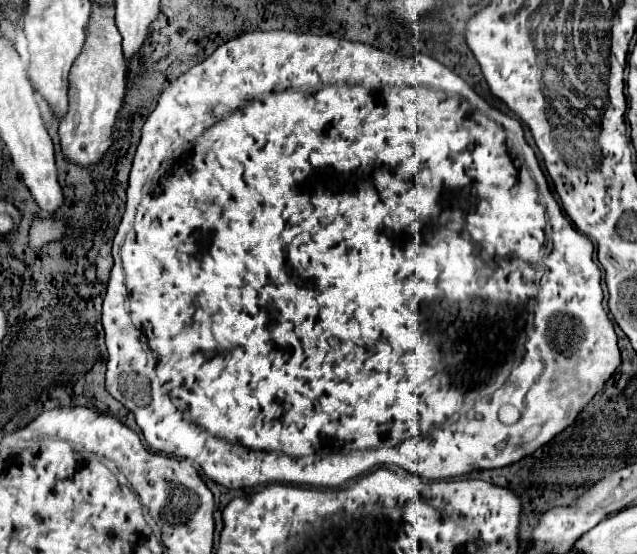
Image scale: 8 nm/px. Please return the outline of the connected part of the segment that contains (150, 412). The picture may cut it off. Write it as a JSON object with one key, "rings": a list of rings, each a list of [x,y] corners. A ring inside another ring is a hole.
{"rings":[[[255,31],[255,33],[243,33],[243,37],[235,37],[235,39],[231,39],[231,41],[227,41],[227,43],[225,43],[225,45],[221,45],[221,47],[217,47],[217,51],[215,51],[215,53],[213,53],[213,55],[211,55],[211,57],[207,57],[207,59],[205,59],[205,61],[203,61],[203,63],[199,63],[199,65],[195,65],[195,67],[191,67],[191,69],[189,69],[189,71],[187,71],[187,73],[185,73],[185,75],[181,75],[181,77],[179,77],[179,79],[177,79],[177,81],[173,81],[173,83],[171,83],[171,85],[169,85],[169,87],[167,87],[167,89],[165,89],[165,91],[163,91],[163,93],[161,93],[161,97],[159,97],[159,103],[157,103],[157,107],[155,107],[155,111],[153,111],[153,113],[151,113],[151,115],[149,115],[149,119],[147,119],[147,121],[145,121],[145,125],[143,125],[143,131],[141,131],[141,141],[139,141],[139,147],[137,147],[137,151],[135,151],[135,159],[133,159],[133,167],[131,167],[131,175],[129,175],[129,181],[128,181],[128,188],[127,188],[127,200],[126,200],[126,205],[125,205],[125,213],[124,213],[124,215],[123,215],[123,219],[122,219],[122,221],[121,221],[121,223],[120,223],[120,225],[119,225],[119,227],[118,227],[118,229],[117,229],[117,233],[116,233],[116,235],[115,235],[115,237],[114,237],[114,239],[113,239],[113,244],[112,244],[112,255],[113,255],[113,258],[114,258],[114,261],[115,261],[115,265],[113,265],[113,269],[111,269],[111,279],[109,279],[109,283],[107,283],[107,287],[106,287],[106,293],[105,293],[105,299],[103,299],[103,319],[101,319],[101,321],[103,321],[103,329],[105,329],[105,343],[107,343],[107,353],[109,353],[109,359],[107,359],[107,381],[105,381],[105,387],[107,387],[107,391],[109,391],[109,393],[111,393],[111,395],[113,395],[113,397],[115,397],[115,399],[117,399],[117,401],[119,401],[119,403],[123,403],[123,405],[125,405],[125,407],[127,407],[127,409],[129,409],[129,411],[131,411],[131,413],[133,413],[133,415],[135,415],[135,421],[137,421],[137,425],[139,425],[139,427],[141,427],[141,431],[143,431],[143,435],[145,435],[145,441],[147,441],[147,445],[149,445],[149,447],[151,447],[151,449],[157,449],[157,451],[159,451],[159,453],[165,453],[165,455],[173,455],[173,457],[179,457],[179,459],[181,459],[181,457],[185,457],[185,459],[191,459],[191,461],[195,461],[195,463],[199,463],[199,467],[201,467],[201,469],[203,469],[203,473],[205,473],[205,477],[209,477],[209,479],[211,479],[211,481],[215,481],[215,483],[219,483],[219,485],[223,485],[223,487],[227,487],[227,489],[243,489],[243,487],[257,487],[257,485],[265,485],[265,483],[273,483],[273,481],[281,481],[281,483],[299,483],[299,484],[302,484],[302,485],[310,485],[310,486],[311,486],[311,485],[312,485],[312,486],[313,486],[313,487],[323,487],[323,489],[337,489],[337,487],[341,487],[341,485],[345,485],[345,483],[347,483],[347,481],[351,481],[351,479],[357,479],[357,477],[361,477],[361,475],[365,475],[365,473],[369,473],[369,471],[371,471],[371,470],[373,470],[373,469],[374,469],[374,468],[376,468],[376,467],[379,467],[379,466],[380,466],[380,465],[381,465],[381,466],[382,466],[382,465],[383,465],[383,466],[385,466],[385,465],[397,465],[397,467],[403,467],[403,469],[407,469],[407,471],[411,471],[411,473],[415,473],[415,475],[417,475],[417,477],[419,477],[419,479],[421,479],[421,481],[437,481],[437,479],[449,479],[449,477],[459,477],[459,475],[467,475],[467,473],[471,473],[471,471],[483,471],[483,469],[497,469],[497,467],[507,467],[507,465],[511,465],[511,463],[515,463],[515,461],[519,461],[519,459],[521,459],[521,457],[525,457],[525,455],[531,455],[531,453],[533,453],[533,451],[535,451],[535,449],[539,449],[539,447],[543,447],[543,445],[545,445],[545,443],[549,443],[549,441],[551,441],[551,439],[553,439],[553,437],[555,437],[555,435],[557,435],[557,433],[561,433],[561,431],[563,431],[563,429],[565,429],[565,427],[569,427],[569,425],[571,425],[571,423],[573,423],[573,421],[575,421],[575,417],[577,417],[577,413],[579,413],[579,411],[581,411],[581,409],[583,409],[583,407],[585,407],[585,405],[587,405],[587,403],[589,403],[589,401],[591,401],[591,397],[593,397],[593,395],[595,395],[595,393],[597,393],[597,391],[599,391],[599,389],[601,389],[601,387],[603,387],[603,383],[605,383],[605,381],[607,381],[607,379],[609,379],[609,377],[611,377],[611,375],[613,375],[613,373],[615,373],[615,371],[617,371],[617,367],[619,367],[619,365],[621,365],[621,353],[619,353],[619,347],[617,347],[617,335],[615,335],[615,331],[613,331],[613,323],[611,323],[611,319],[609,319],[609,315],[608,315],[608,312],[607,312],[607,310],[606,310],[606,309],[605,309],[605,307],[604,307],[604,305],[603,305],[603,299],[604,299],[604,294],[603,294],[603,289],[601,289],[601,269],[599,269],[599,267],[597,267],[597,263],[595,263],[595,261],[593,261],[593,243],[591,243],[591,241],[589,241],[589,237],[585,237],[585,235],[583,235],[583,233],[581,233],[581,231],[577,231],[577,229],[575,229],[575,227],[573,227],[573,225],[571,225],[571,221],[569,221],[569,219],[567,219],[567,215],[565,215],[565,213],[563,213],[563,211],[561,211],[561,207],[560,207],[560,206],[559,206],[559,204],[558,204],[558,203],[557,203],[557,201],[556,201],[556,200],[555,200],[555,198],[554,198],[554,196],[553,196],[553,194],[552,194],[552,192],[551,192],[551,191],[550,191],[550,188],[549,188],[549,187],[547,187],[547,179],[545,179],[545,175],[543,175],[543,171],[541,171],[541,169],[539,169],[539,163],[538,163],[538,160],[537,160],[537,158],[536,158],[536,155],[535,155],[535,151],[533,151],[533,149],[531,149],[531,147],[529,147],[529,145],[527,145],[527,141],[525,141],[525,137],[523,137],[523,127],[521,127],[521,123],[519,123],[519,121],[517,121],[517,119],[516,119],[516,118],[514,118],[514,117],[511,117],[511,116],[509,116],[509,115],[506,115],[506,114],[505,114],[505,113],[503,113],[503,112],[501,112],[501,111],[500,111],[500,110],[498,110],[498,109],[497,109],[497,108],[495,108],[495,107],[493,107],[493,106],[491,106],[491,105],[490,105],[490,104],[489,104],[489,103],[488,103],[488,102],[487,102],[487,101],[486,101],[486,100],[485,100],[485,99],[484,99],[484,98],[483,98],[483,97],[481,97],[481,96],[480,96],[480,95],[479,95],[479,94],[477,94],[477,93],[476,93],[476,92],[475,92],[475,91],[474,91],[474,90],[473,90],[473,88],[472,88],[472,87],[471,87],[471,86],[470,86],[470,85],[469,85],[469,84],[468,84],[468,83],[465,83],[465,81],[463,81],[463,79],[461,79],[461,77],[457,77],[457,75],[453,75],[453,73],[451,73],[451,71],[449,71],[449,69],[447,69],[447,67],[445,67],[445,65],[441,65],[441,63],[439,63],[439,61],[435,61],[435,59],[433,59],[433,57],[429,57],[429,55],[421,55],[421,53],[417,53],[417,55],[413,55],[413,57],[399,57],[399,55],[393,55],[393,53],[387,53],[387,51],[383,51],[383,49],[375,49],[375,47],[371,47],[371,45],[365,45],[365,43],[353,43],[353,41],[345,41],[345,39],[337,39],[337,37],[329,37],[329,35],[323,35],[323,37],[317,37],[317,35],[305,35],[305,33],[291,33],[291,31],[265,31],[265,33],[263,33],[263,31]],[[491,261],[499,261],[499,273],[491,273],[491,281],[487,281],[487,297],[471,297],[471,293],[475,293],[475,289],[479,289],[479,281],[483,281],[483,269],[487,269],[487,265],[491,265]],[[521,321],[525,321],[525,325],[527,325],[527,341],[525,341],[525,349],[527,349],[527,351],[525,351],[525,357],[523,357],[523,361],[521,361],[521,365],[518,365],[518,366],[517,366],[517,367],[515,367],[515,368],[513,368],[513,369],[512,369],[512,371],[511,371],[511,365],[505,365],[505,367],[503,367],[503,369],[501,369],[501,373],[499,373],[499,375],[495,375],[495,377],[493,377],[493,379],[491,379],[491,380],[490,380],[490,381],[489,381],[489,382],[488,382],[488,383],[485,383],[485,384],[483,384],[483,385],[482,385],[482,386],[481,386],[481,387],[483,387],[483,388],[473,388],[473,373],[479,373],[479,369],[483,369],[483,365],[495,365],[495,361],[507,361],[507,363],[513,363],[513,357],[515,357],[515,353],[517,353],[517,349],[521,349],[521,347],[523,347],[523,345],[507,345],[507,329],[509,329],[509,325],[521,325]],[[511,405],[513,405],[513,408],[512,408],[512,409],[513,409],[513,410],[512,410],[512,411],[511,411],[511,412],[512,412],[512,417],[511,417],[511,416],[510,416],[510,425],[505,425],[505,423],[501,423],[501,421],[497,421],[497,419],[499,419],[499,417],[498,417],[498,414],[499,414],[499,411],[500,411],[500,410],[502,410],[502,409],[505,409],[505,407],[507,407],[507,406],[511,406]],[[387,441],[399,441],[399,443],[393,443],[393,447],[385,447],[385,445],[383,445],[383,443],[387,443]]]}

